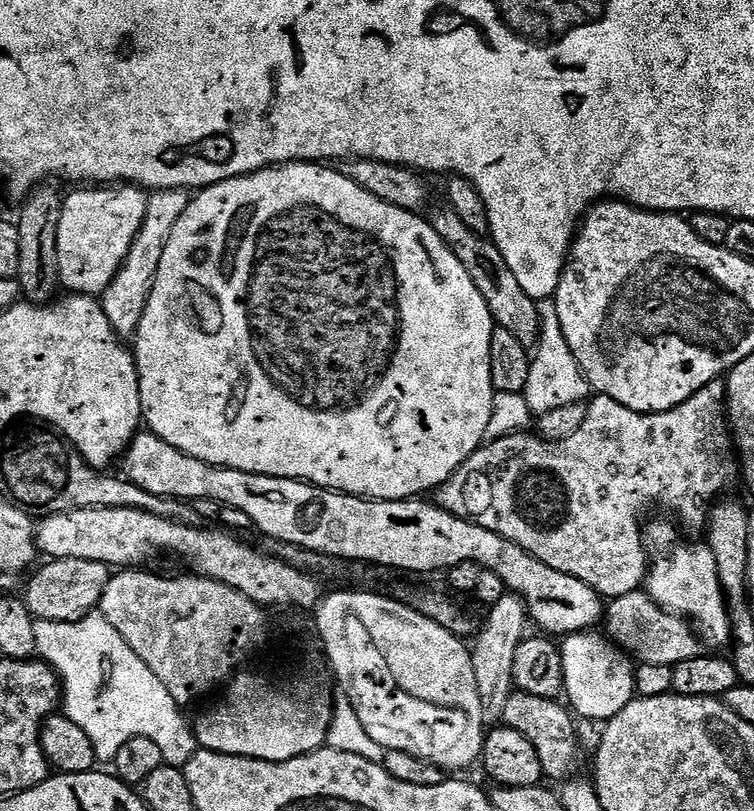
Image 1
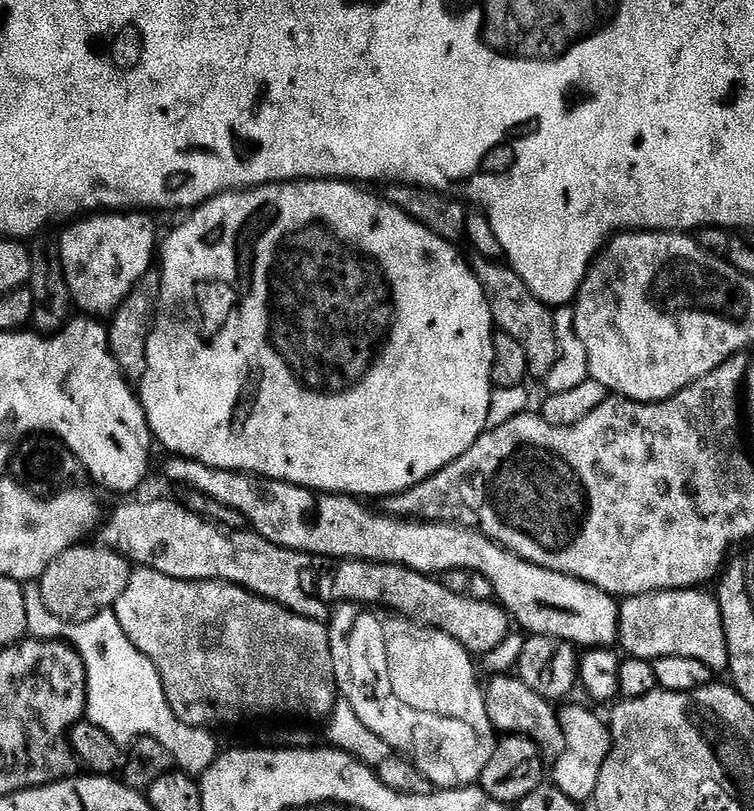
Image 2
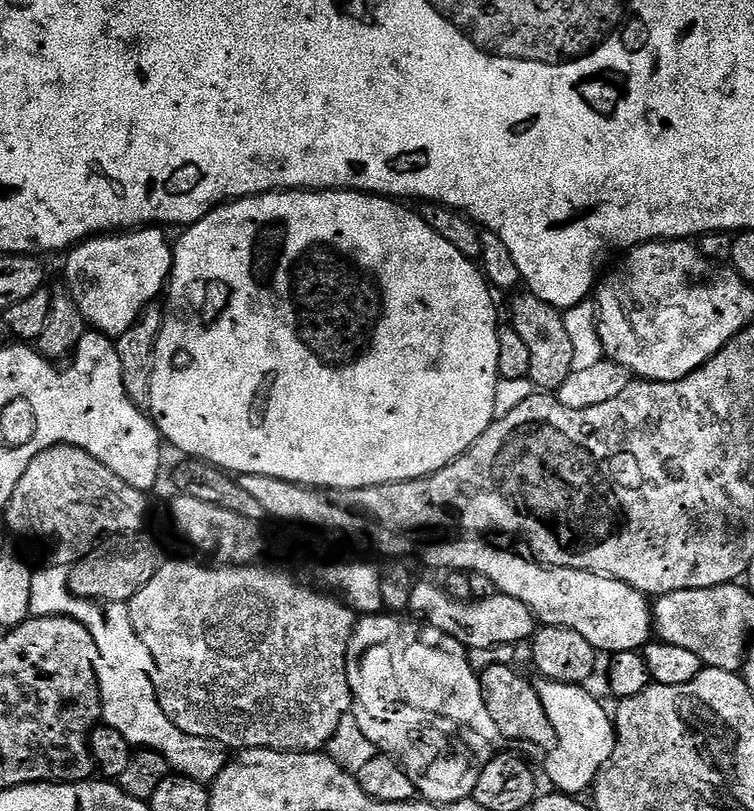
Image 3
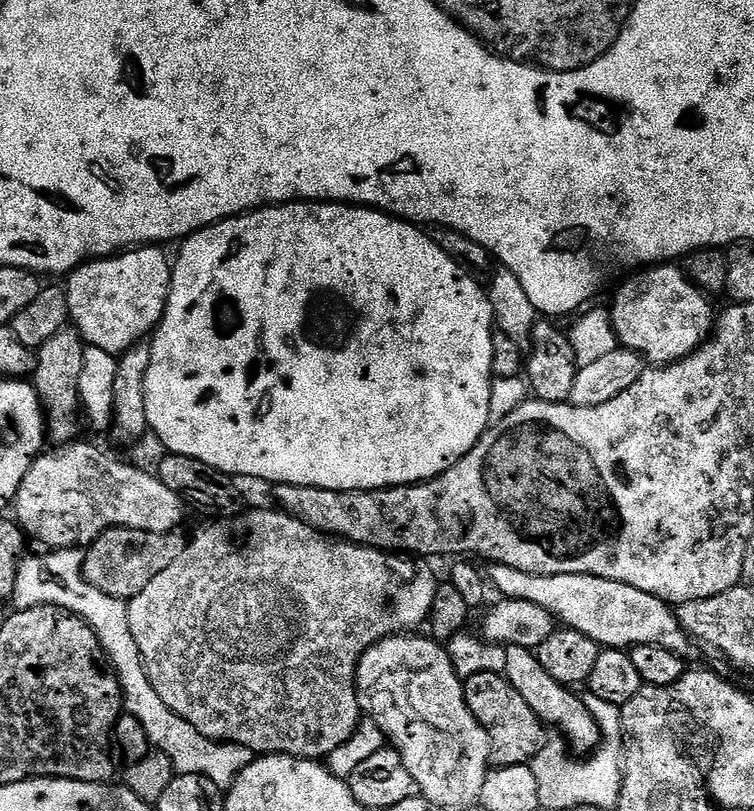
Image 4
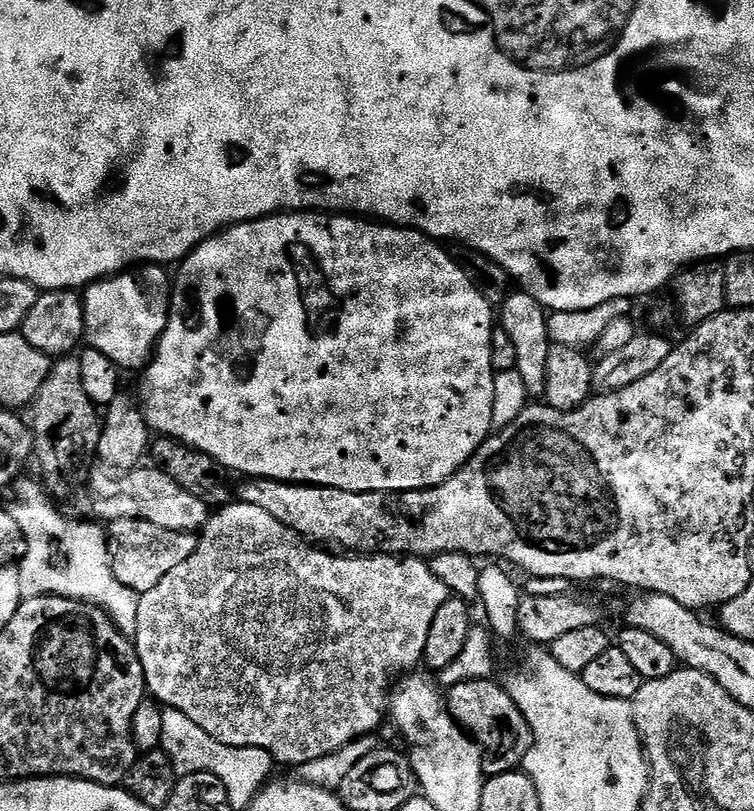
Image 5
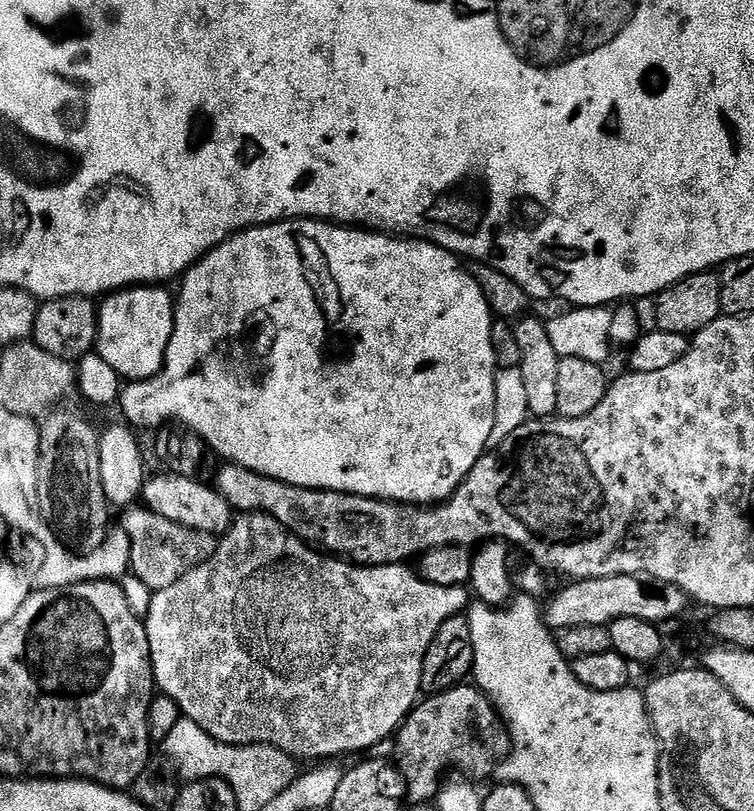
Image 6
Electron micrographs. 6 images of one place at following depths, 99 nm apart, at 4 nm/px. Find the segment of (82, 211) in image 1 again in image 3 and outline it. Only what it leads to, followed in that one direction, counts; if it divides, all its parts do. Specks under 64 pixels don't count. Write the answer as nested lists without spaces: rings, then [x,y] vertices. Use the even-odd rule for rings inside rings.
[[[145,226],[119,234],[100,234],[77,244],[67,253],[66,292],[78,306],[85,325],[117,338],[144,316],[144,307],[151,300],[161,299],[172,274],[173,245],[170,240],[168,244],[164,232],[160,226]]]

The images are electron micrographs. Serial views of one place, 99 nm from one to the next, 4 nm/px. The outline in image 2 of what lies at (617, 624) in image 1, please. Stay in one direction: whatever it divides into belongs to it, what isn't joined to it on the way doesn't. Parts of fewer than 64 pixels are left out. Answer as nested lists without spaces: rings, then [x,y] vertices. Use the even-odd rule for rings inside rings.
[[[686,588],[683,590],[665,590],[662,592],[651,592],[650,594],[642,594],[641,596],[629,596],[620,604],[620,634],[618,637],[619,647],[625,648],[625,653],[634,658],[642,658],[643,660],[654,661],[658,658],[670,658],[677,656],[678,658],[698,658],[698,662],[706,662],[706,666],[710,666],[713,673],[720,674],[727,669],[728,651],[726,650],[726,634],[722,626],[722,610],[718,606],[715,595],[708,590],[697,590],[695,588]]]

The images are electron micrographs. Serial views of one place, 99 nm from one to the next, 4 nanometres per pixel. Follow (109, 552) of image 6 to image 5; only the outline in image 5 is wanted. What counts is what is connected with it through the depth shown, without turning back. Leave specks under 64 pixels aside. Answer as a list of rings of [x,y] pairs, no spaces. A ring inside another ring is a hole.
[[[47,495],[44,496],[38,497],[36,504],[32,504],[30,497],[22,497],[14,512],[22,536],[32,543],[33,548],[32,556],[24,556],[20,560],[21,597],[29,600],[39,596],[65,596],[71,600],[85,600],[87,604],[103,608],[104,613],[116,623],[116,629],[125,636],[135,637],[141,593],[130,590],[130,586],[122,586],[122,582],[114,578],[105,525],[93,523],[93,528],[87,532],[76,520],[47,524],[44,519],[55,514],[57,505]]]

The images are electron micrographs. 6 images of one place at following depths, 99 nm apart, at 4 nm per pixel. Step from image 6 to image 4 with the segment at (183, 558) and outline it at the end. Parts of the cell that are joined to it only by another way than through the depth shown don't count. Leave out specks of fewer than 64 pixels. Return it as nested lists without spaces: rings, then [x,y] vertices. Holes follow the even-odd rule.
[[[108,528],[93,540],[84,552],[84,579],[90,586],[102,590],[102,594],[125,602],[133,600],[153,578],[162,574],[182,554],[185,537],[176,532],[154,534],[133,528]]]

